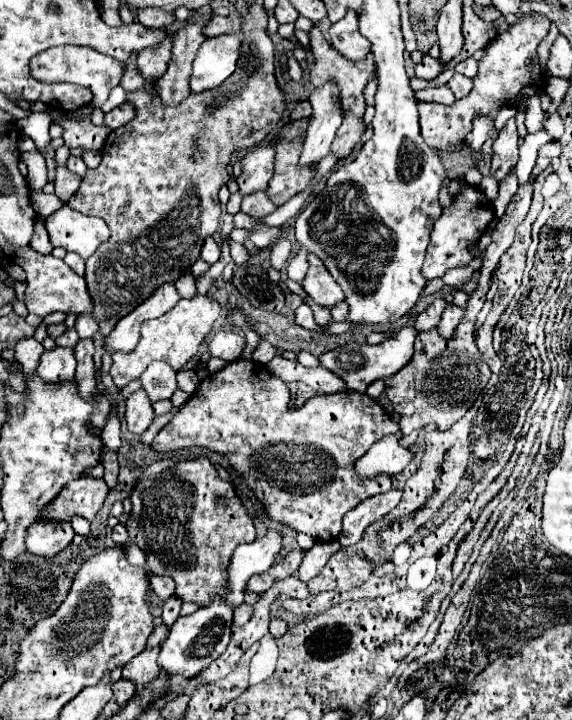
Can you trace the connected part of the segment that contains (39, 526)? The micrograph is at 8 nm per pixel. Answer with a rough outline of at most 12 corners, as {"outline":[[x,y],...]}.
{"outline":[[36,521],[26,551],[46,559],[74,539],[70,523]]}

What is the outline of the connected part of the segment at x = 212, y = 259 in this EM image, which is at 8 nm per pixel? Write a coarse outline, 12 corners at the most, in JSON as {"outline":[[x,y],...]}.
{"outline":[[208,237],[200,255],[214,265],[220,257],[220,245]]}

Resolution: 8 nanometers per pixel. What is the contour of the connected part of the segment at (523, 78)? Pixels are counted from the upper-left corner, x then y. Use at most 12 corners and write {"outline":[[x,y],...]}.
{"outline":[[524,17],[486,49],[454,105],[418,103],[424,141],[460,149],[478,115],[542,89],[550,19]]}

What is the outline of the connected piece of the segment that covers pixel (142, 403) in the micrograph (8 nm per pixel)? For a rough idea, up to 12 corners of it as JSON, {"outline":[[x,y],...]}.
{"outline":[[144,389],[126,401],[128,429],[142,435],[154,419]]}

